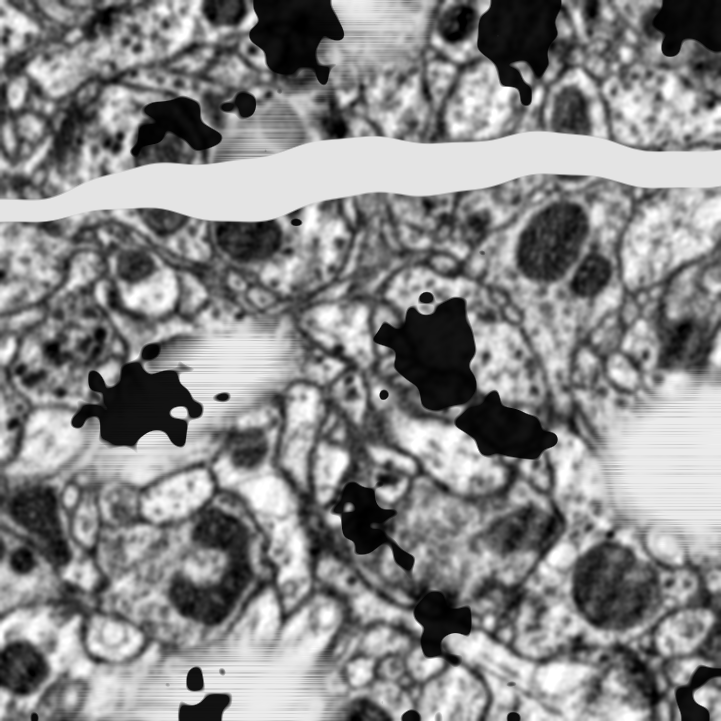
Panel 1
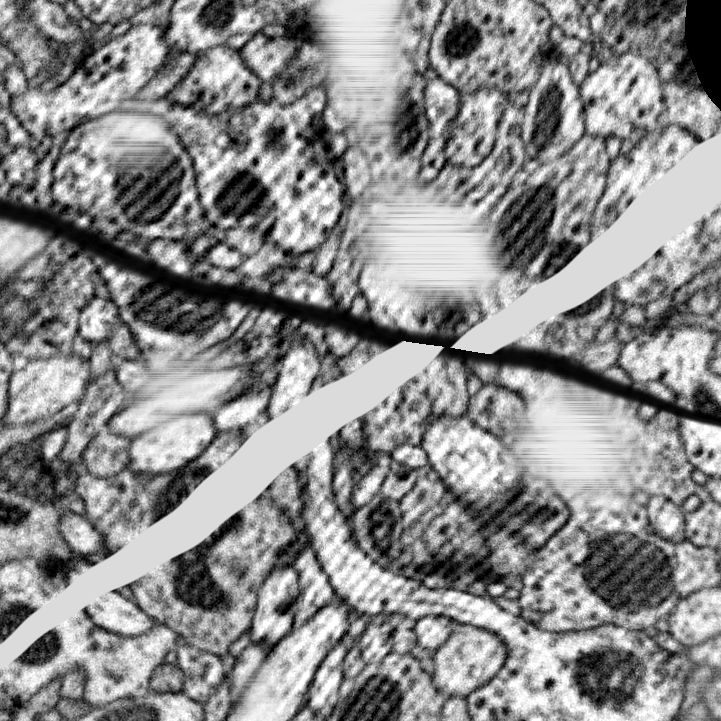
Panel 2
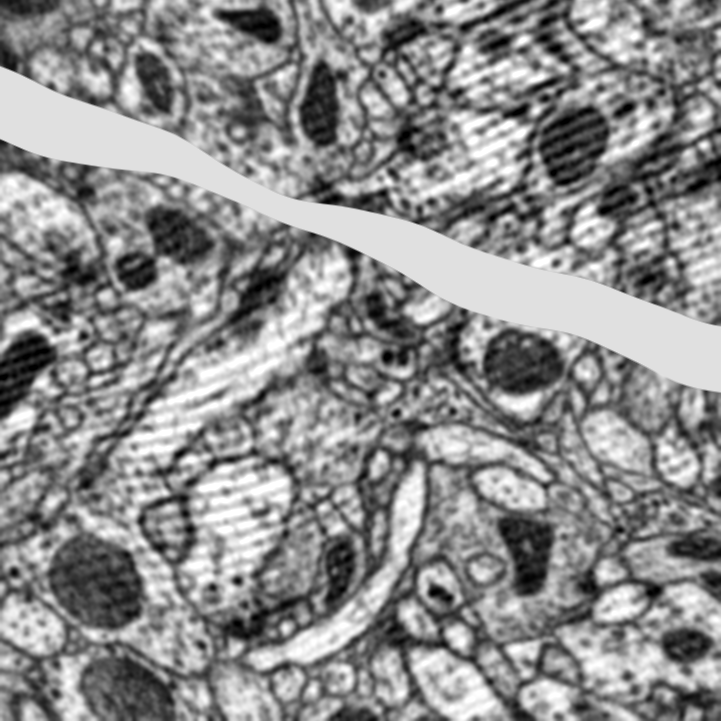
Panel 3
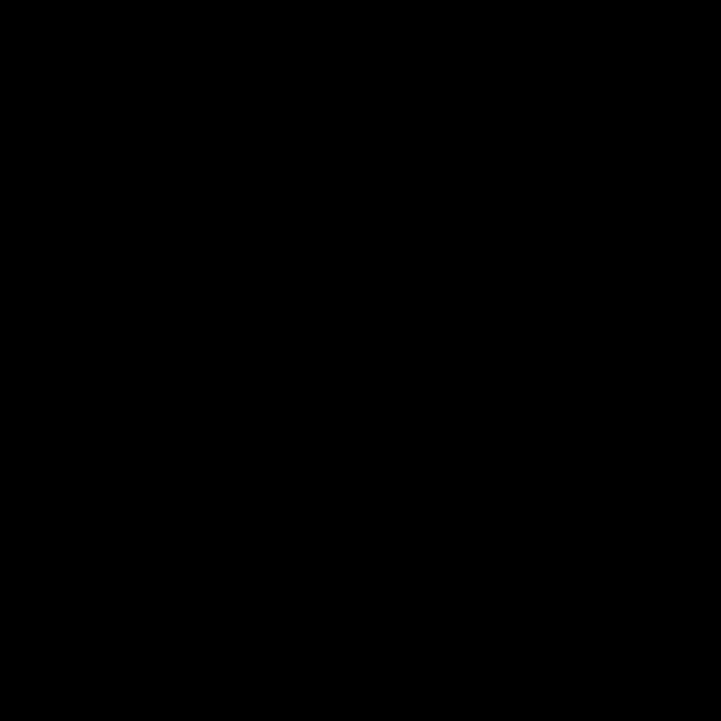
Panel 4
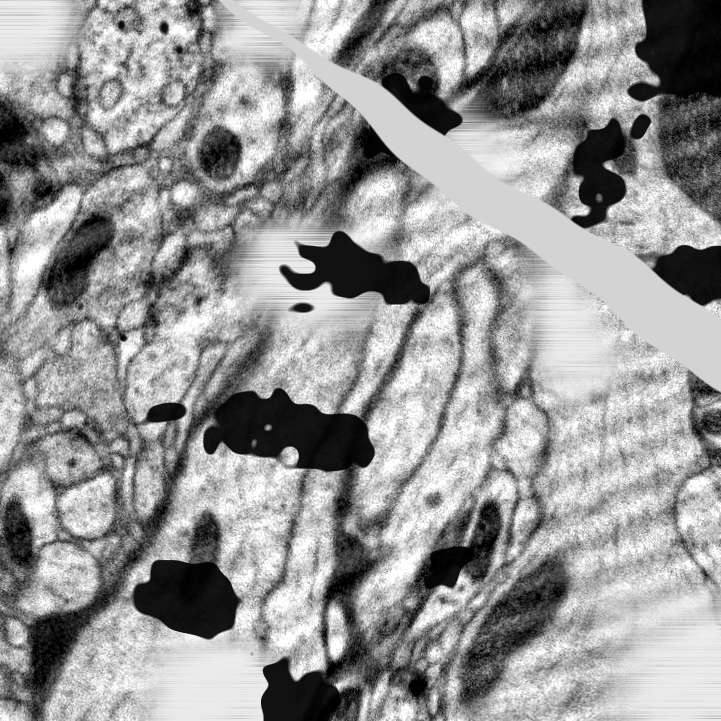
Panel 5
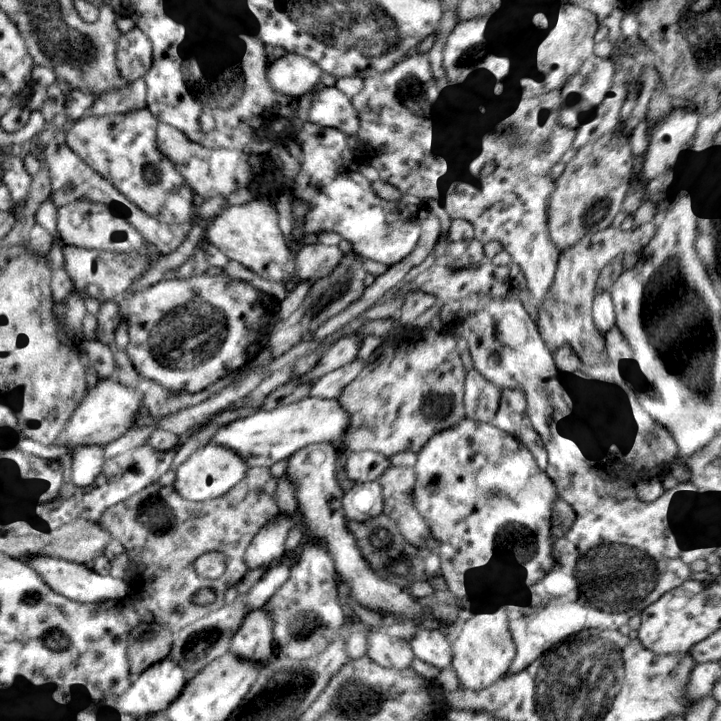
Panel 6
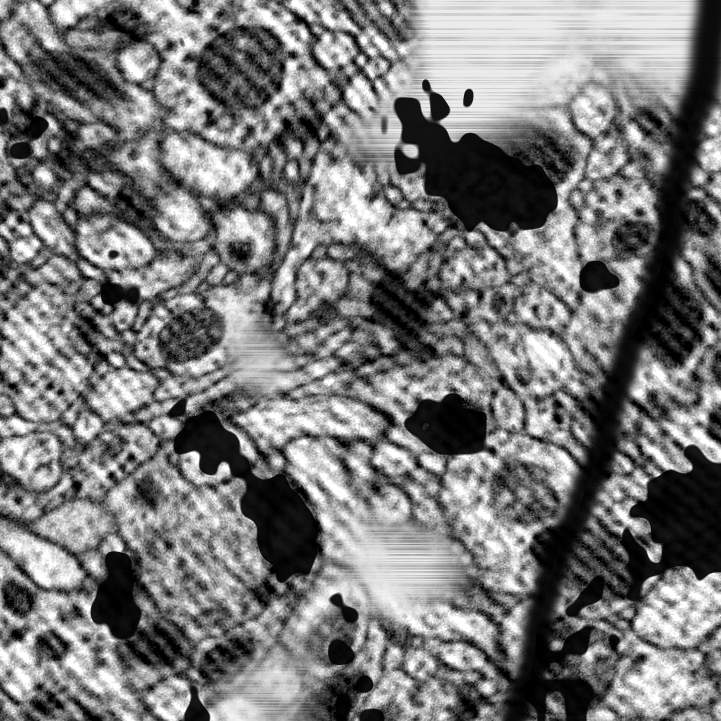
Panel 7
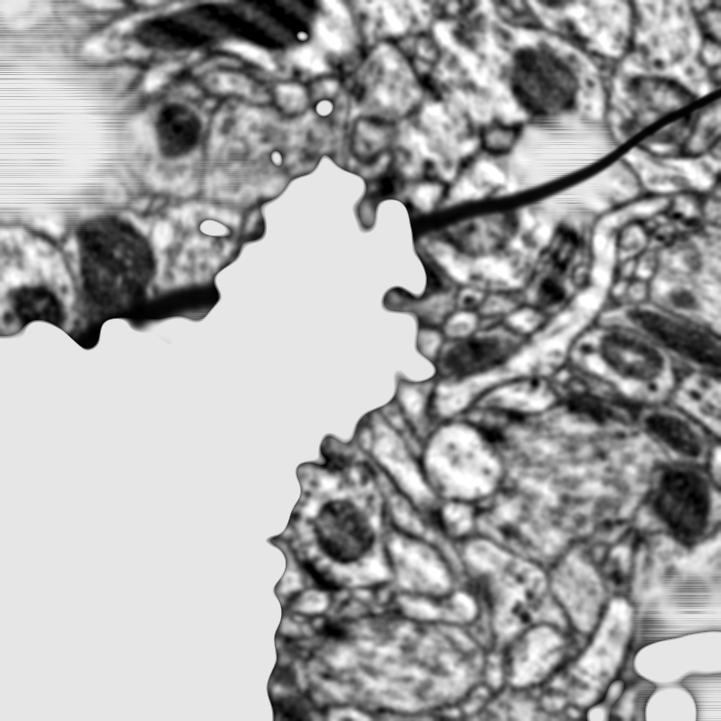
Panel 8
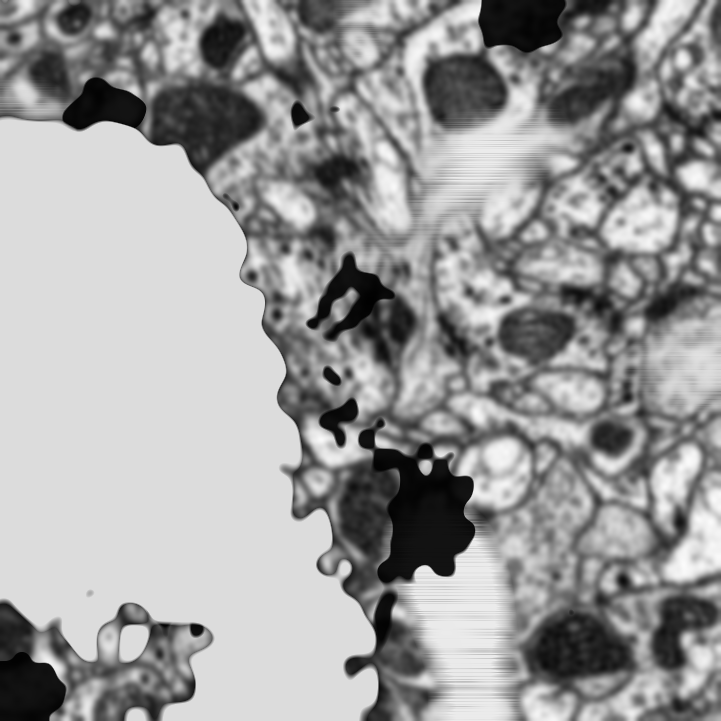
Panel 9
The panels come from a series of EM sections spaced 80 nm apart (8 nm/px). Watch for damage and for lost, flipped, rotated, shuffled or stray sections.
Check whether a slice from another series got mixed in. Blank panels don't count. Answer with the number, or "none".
5

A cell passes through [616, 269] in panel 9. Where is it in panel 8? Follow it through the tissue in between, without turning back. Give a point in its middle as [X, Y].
[312, 601]

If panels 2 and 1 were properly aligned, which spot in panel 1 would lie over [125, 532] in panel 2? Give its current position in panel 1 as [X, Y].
[133, 576]

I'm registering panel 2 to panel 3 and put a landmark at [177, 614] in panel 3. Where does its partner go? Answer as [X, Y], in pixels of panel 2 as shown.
[550, 583]

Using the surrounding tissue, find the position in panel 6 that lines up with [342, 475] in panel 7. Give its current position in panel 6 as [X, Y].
[324, 482]

